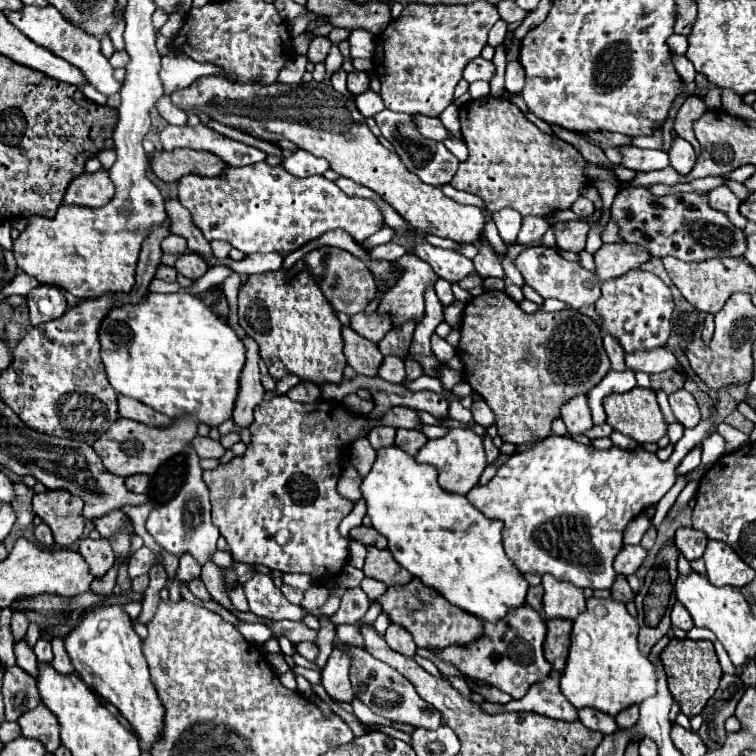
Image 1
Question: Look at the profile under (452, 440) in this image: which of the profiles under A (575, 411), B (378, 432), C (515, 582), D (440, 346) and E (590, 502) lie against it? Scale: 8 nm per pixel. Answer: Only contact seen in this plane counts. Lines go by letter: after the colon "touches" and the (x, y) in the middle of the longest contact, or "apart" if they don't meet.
A: apart
B: apart
C: touches (437, 477)
D: apart
E: touches (471, 488)

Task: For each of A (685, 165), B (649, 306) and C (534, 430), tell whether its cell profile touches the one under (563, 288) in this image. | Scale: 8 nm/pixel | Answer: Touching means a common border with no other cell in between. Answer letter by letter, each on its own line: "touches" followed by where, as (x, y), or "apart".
A: apart
B: touches (600, 293)
C: touches (575, 309)

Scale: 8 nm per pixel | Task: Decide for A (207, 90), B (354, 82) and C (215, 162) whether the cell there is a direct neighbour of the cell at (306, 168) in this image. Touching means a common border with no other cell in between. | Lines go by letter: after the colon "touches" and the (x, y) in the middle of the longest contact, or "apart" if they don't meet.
A: touches (316, 156)
B: apart
C: apart

